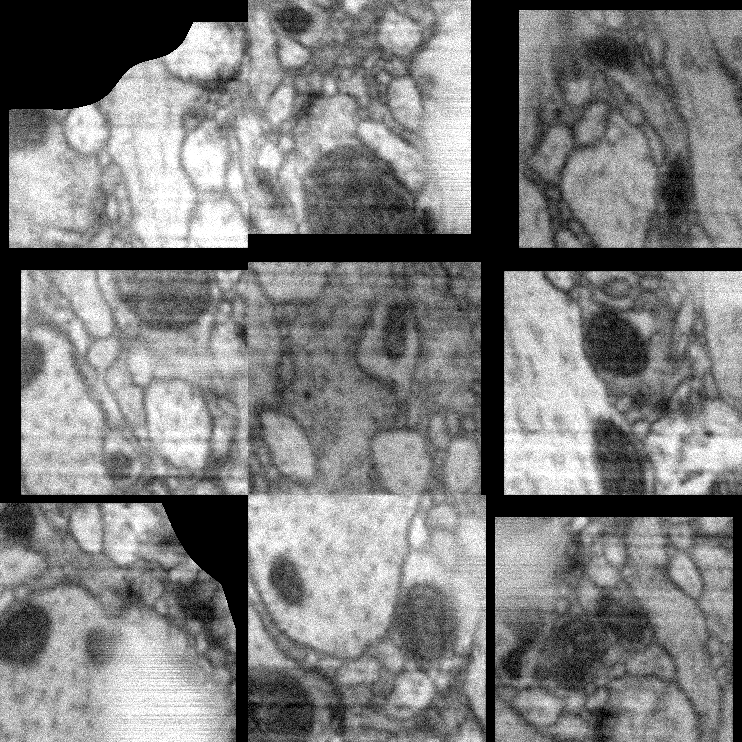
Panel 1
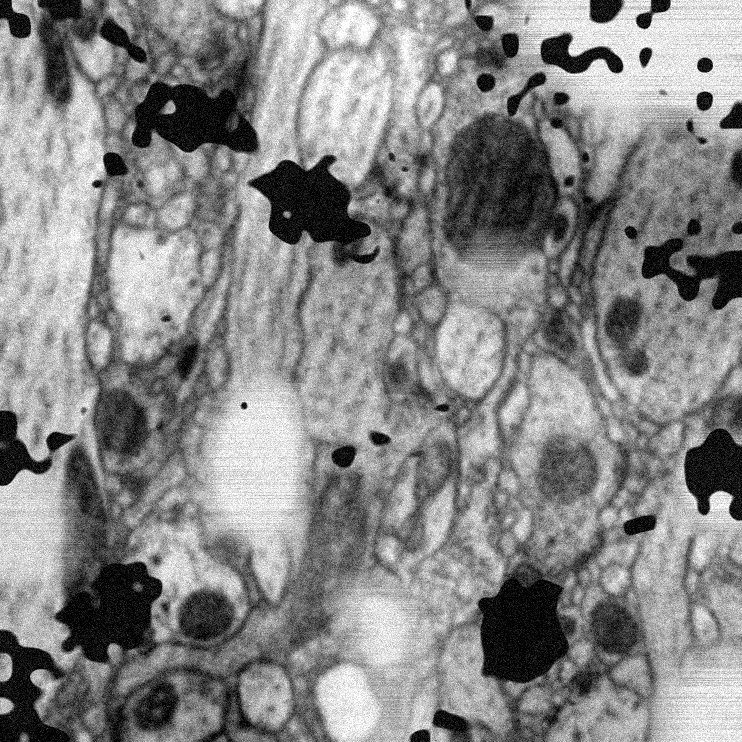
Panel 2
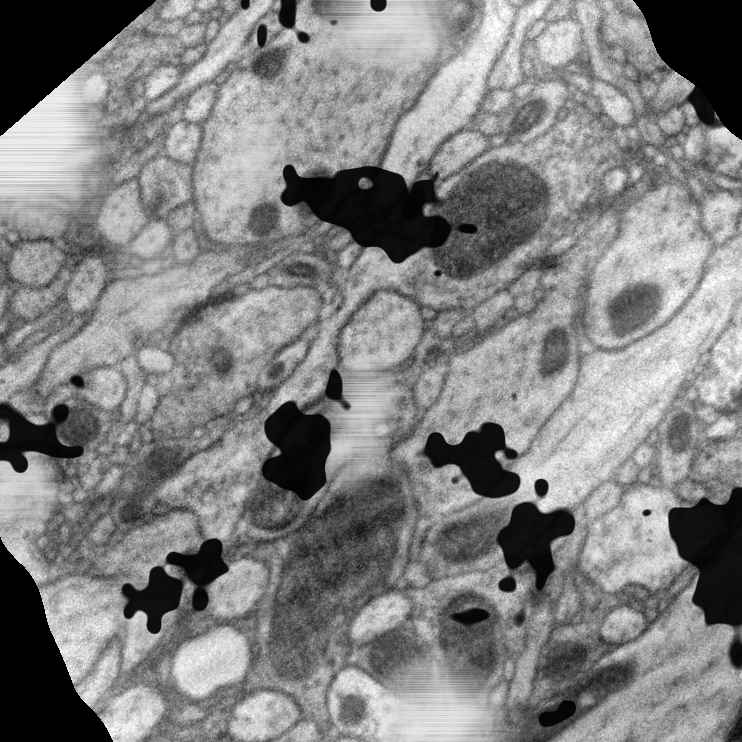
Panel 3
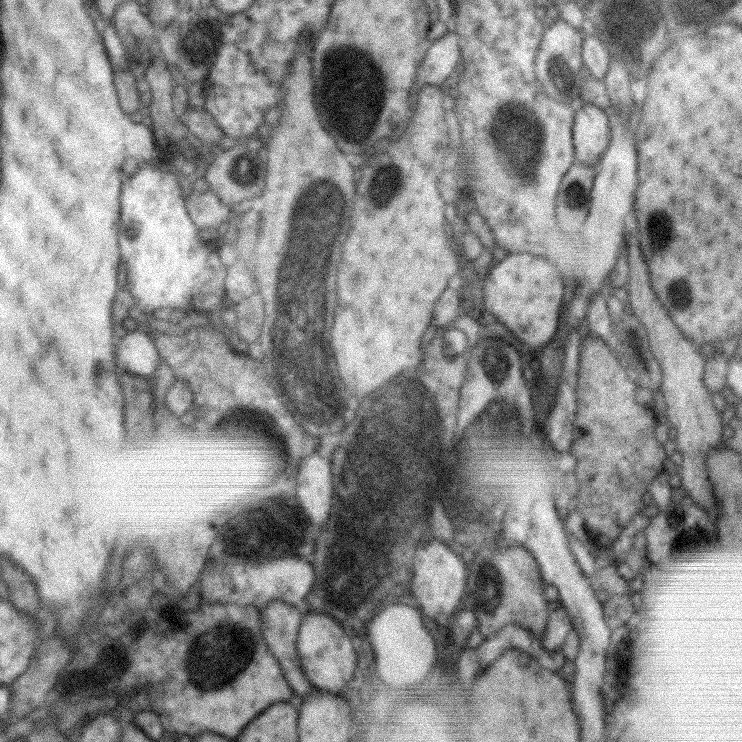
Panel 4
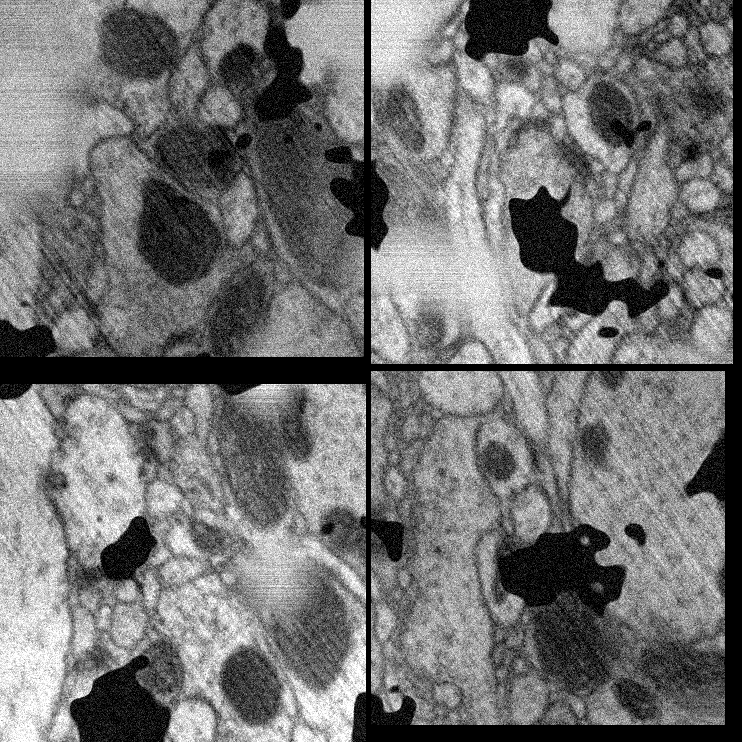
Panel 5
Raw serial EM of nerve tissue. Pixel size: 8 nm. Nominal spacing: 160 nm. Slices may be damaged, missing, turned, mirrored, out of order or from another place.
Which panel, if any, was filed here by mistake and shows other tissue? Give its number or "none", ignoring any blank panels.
none

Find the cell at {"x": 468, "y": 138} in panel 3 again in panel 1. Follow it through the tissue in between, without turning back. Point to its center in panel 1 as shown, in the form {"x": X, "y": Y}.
{"x": 407, "y": 164}

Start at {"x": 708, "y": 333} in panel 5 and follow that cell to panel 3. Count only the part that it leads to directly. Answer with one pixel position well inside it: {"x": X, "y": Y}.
{"x": 182, "y": 141}

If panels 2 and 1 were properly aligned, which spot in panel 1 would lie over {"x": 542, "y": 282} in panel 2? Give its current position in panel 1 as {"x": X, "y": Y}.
{"x": 224, "y": 325}

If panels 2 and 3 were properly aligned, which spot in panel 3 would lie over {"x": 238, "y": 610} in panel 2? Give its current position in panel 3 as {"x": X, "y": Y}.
{"x": 337, "y": 686}

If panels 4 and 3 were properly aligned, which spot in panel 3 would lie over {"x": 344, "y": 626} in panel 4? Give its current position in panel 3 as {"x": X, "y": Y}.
{"x": 282, "y": 685}

